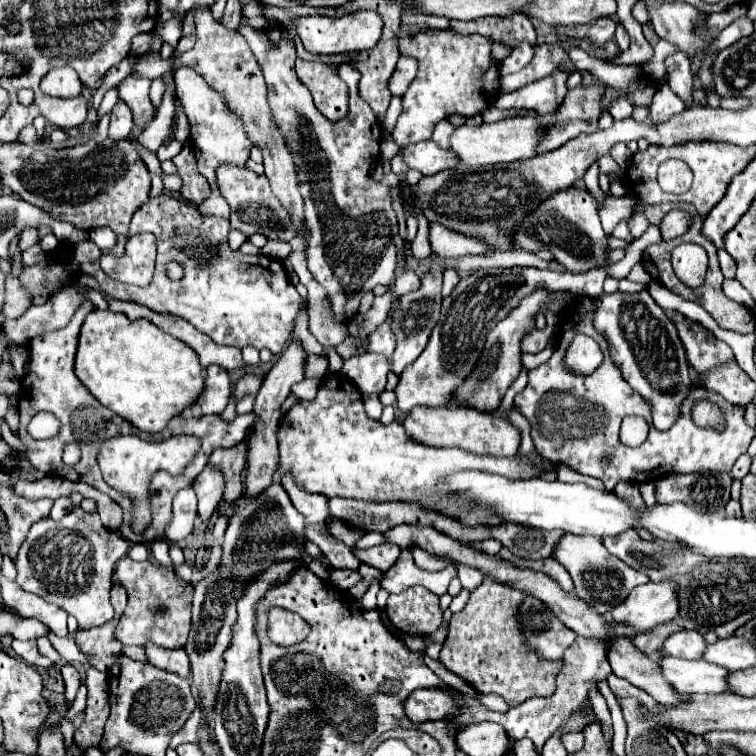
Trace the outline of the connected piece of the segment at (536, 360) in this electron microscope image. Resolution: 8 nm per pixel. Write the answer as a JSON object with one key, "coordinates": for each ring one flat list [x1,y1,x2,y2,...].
{"coordinates":[[550,341,550,345,548,345,544,351,536,353,536,355,526,355,526,353,522,353,522,365,524,365,524,369,534,369,534,367,542,365,544,361,548,361,550,355,552,355,552,351,554,351,554,347,556,347,556,343]]}

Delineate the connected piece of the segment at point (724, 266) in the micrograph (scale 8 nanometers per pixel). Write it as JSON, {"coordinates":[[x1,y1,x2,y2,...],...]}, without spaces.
{"coordinates":[[718,249,718,261,720,261,720,269,722,269,724,277,734,277,734,273,736,273,734,259,724,249]]}

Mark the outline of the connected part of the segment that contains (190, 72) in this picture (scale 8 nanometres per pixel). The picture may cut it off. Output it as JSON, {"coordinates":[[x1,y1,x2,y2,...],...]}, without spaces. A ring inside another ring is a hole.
{"coordinates":[[190,67,176,69,174,81,176,95,182,102,184,113,186,113,188,123,190,123,190,140,194,151,196,151,196,157,198,157,196,158,198,171,206,177,206,181,210,183,210,189,212,189,210,197,204,203,198,205,198,211,202,215,229,218,231,213,230,205,224,201,224,197,220,195,218,185,216,185,216,167,222,165,222,163,232,163,232,165,244,167,254,143,244,133,244,125,242,125,240,117,230,113,230,109,226,109,226,103,224,103,222,95,216,93,214,89,210,89,206,85,206,81,202,81,202,77,198,73,194,73,194,69,190,69]]}

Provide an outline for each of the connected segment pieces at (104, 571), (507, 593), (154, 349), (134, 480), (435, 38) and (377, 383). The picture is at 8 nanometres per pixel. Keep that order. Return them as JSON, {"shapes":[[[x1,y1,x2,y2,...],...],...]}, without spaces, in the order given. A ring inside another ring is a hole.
{"shapes":[[[76,507,60,521,42,519,32,525,18,553,16,583,26,593,34,593,76,617,80,629,104,625,114,617,108,595,114,565,126,555,126,551,126,539,106,529,98,513,86,513]],[[484,577,472,591,466,607,452,615,448,637,440,651,446,669,466,679,479,693,497,693,505,698,507,694,512,695,509,706,532,697,551,696,556,675,562,669,562,661,542,661,534,657,534,653,526,653,526,641,522,641,522,629,518,629,518,605,522,605,526,597,528,593,522,593,522,589]],[[90,311,80,331,76,377,108,409,146,433,166,429,170,417,194,405,204,389,204,371,194,349,146,319,130,321,122,313]],[[118,435,102,443,98,451,98,467,102,471,104,481,120,491,122,495,130,497,134,503,132,513,132,531,144,533,150,523,150,509,148,509,148,486,152,475,156,471,168,471,170,475,178,475,184,467,192,461,198,451,198,439,188,435,176,435,166,441,151,442,140,439,136,435]],[[402,25,402,35,398,41,398,49,402,55,418,59,418,75,408,87,402,103,404,111,398,117,392,131,396,145,406,147,410,143,426,141,432,137,432,131,438,121,446,119,448,115,462,115,472,117,484,113,488,107,494,105,500,93,500,75,498,63,490,59,492,41,480,35,458,37,454,31,422,31,416,37,410,37,406,27]],[[364,351,344,361,342,371,360,393,382,393,386,387,386,375,390,373,390,361,382,355]]]}

